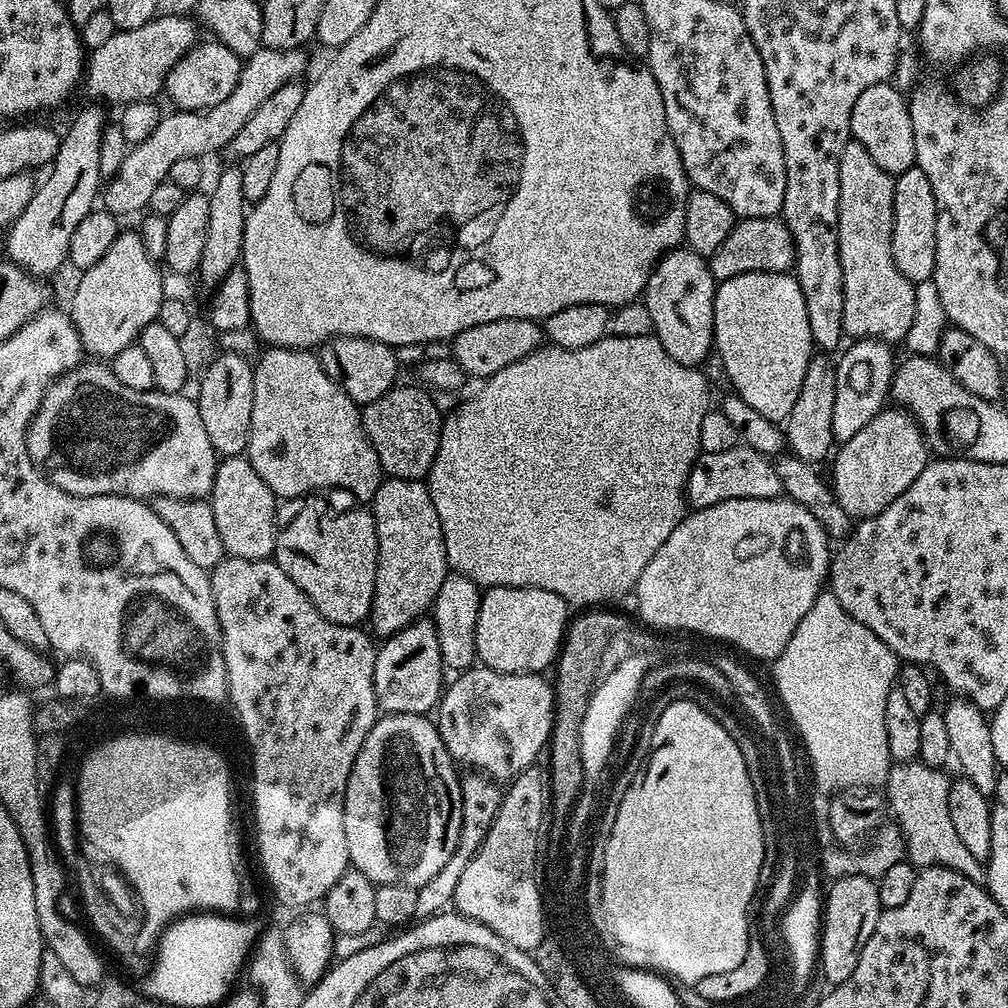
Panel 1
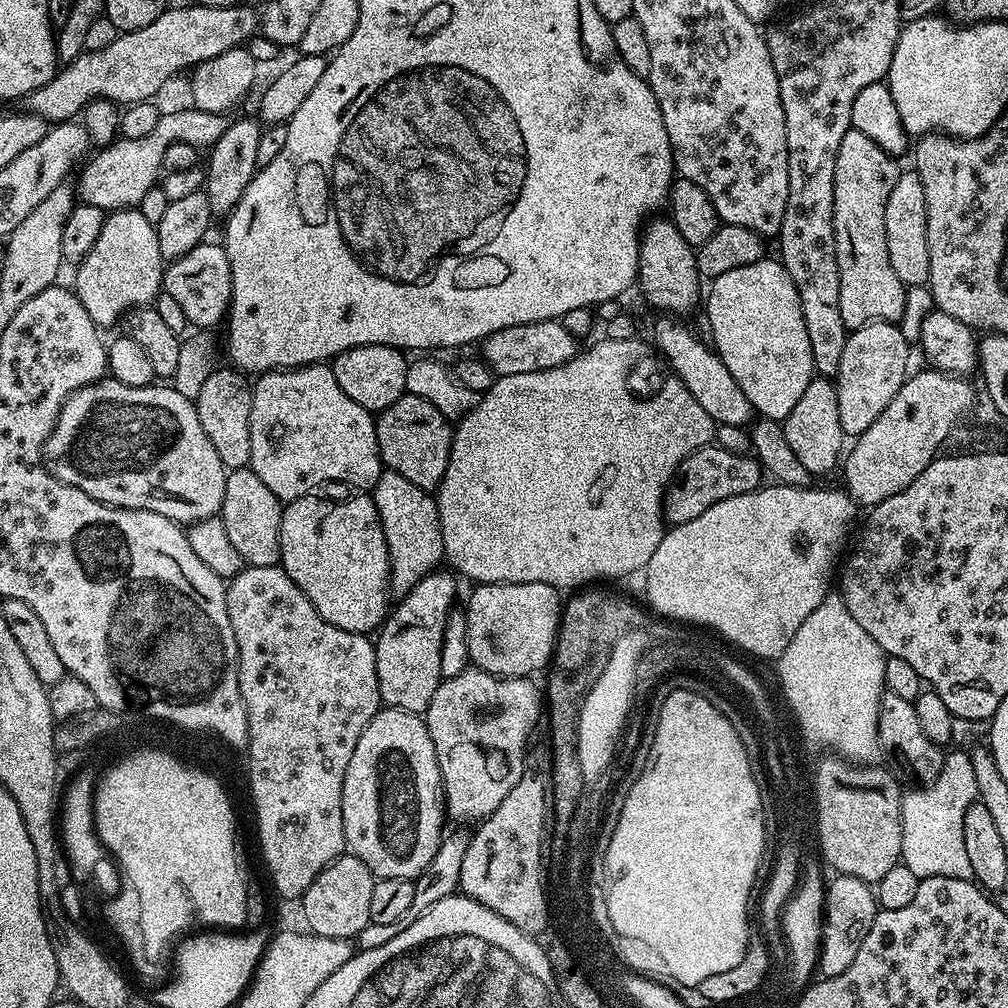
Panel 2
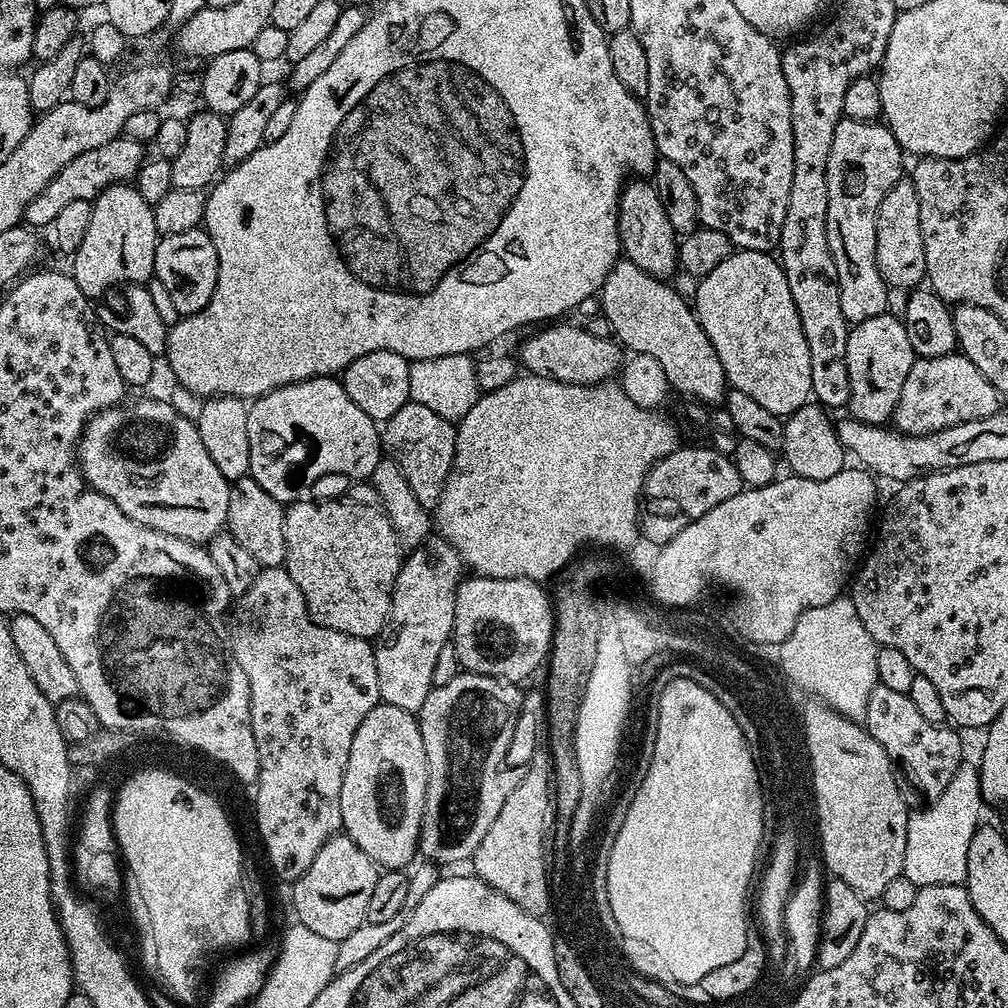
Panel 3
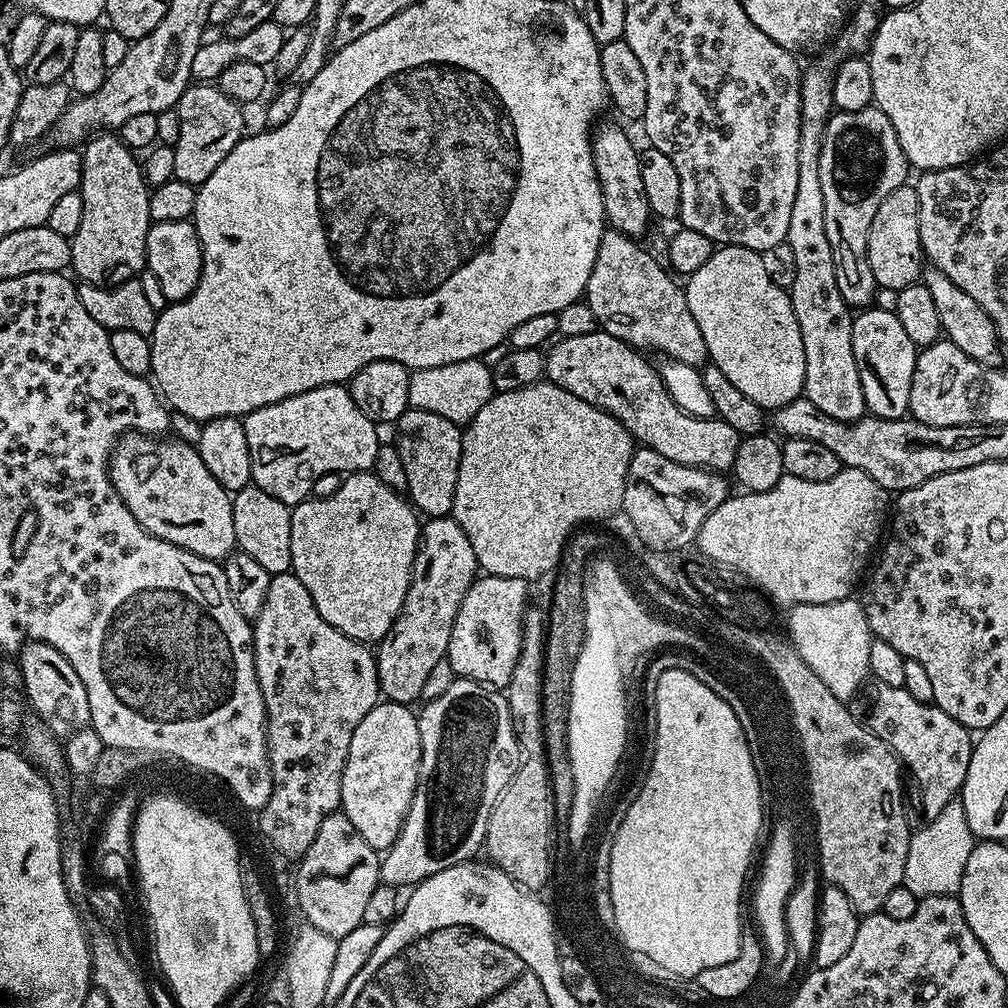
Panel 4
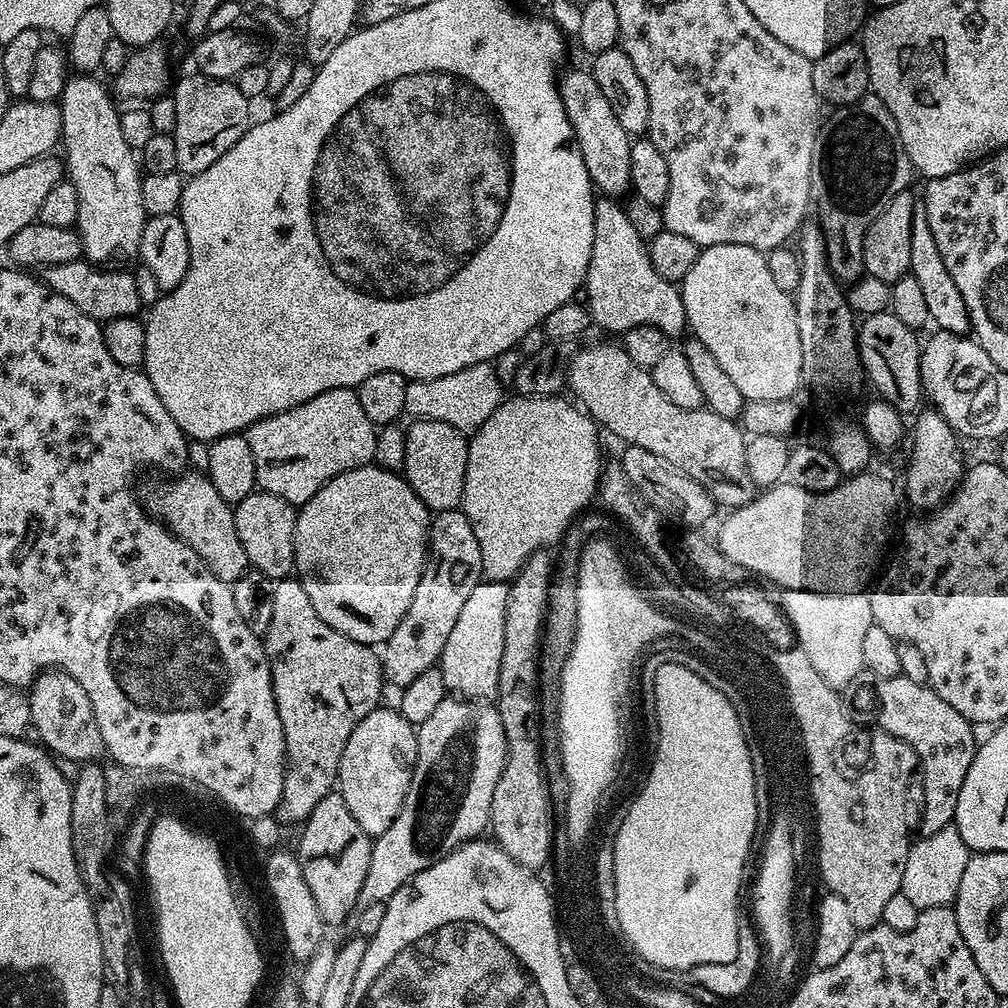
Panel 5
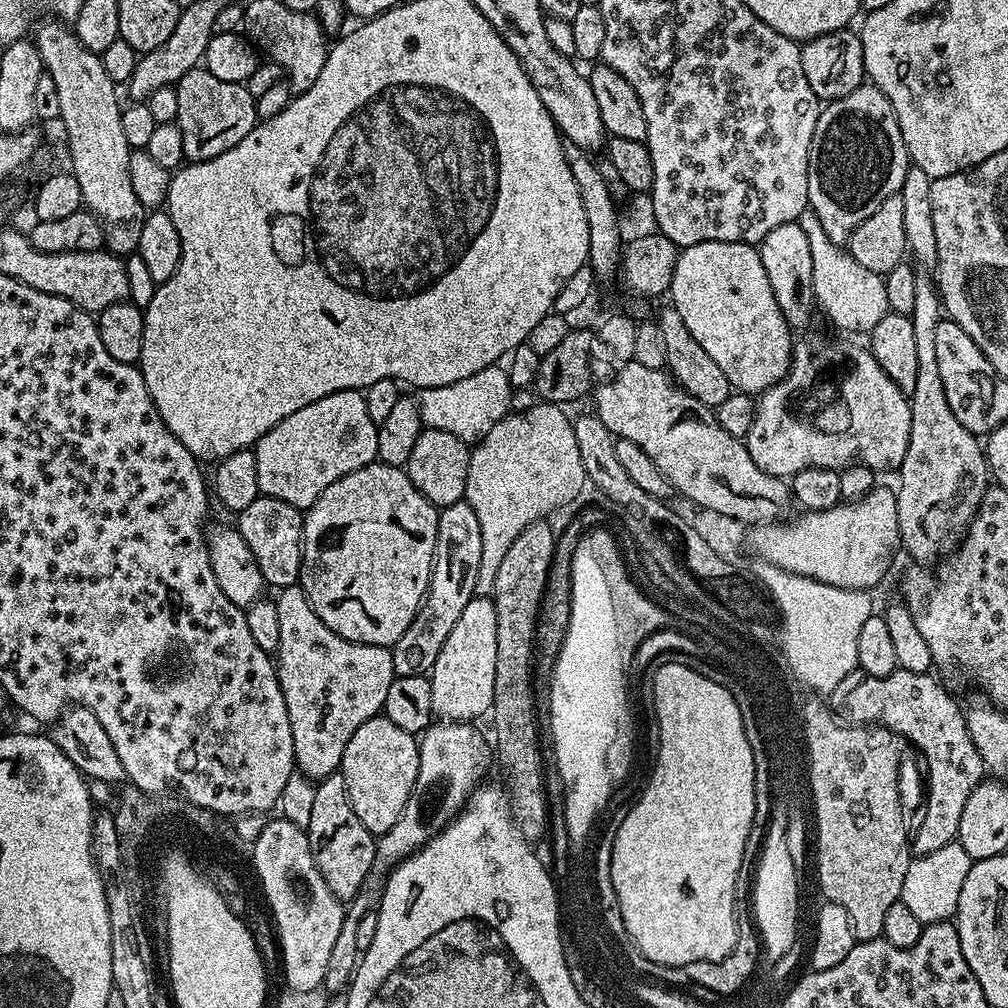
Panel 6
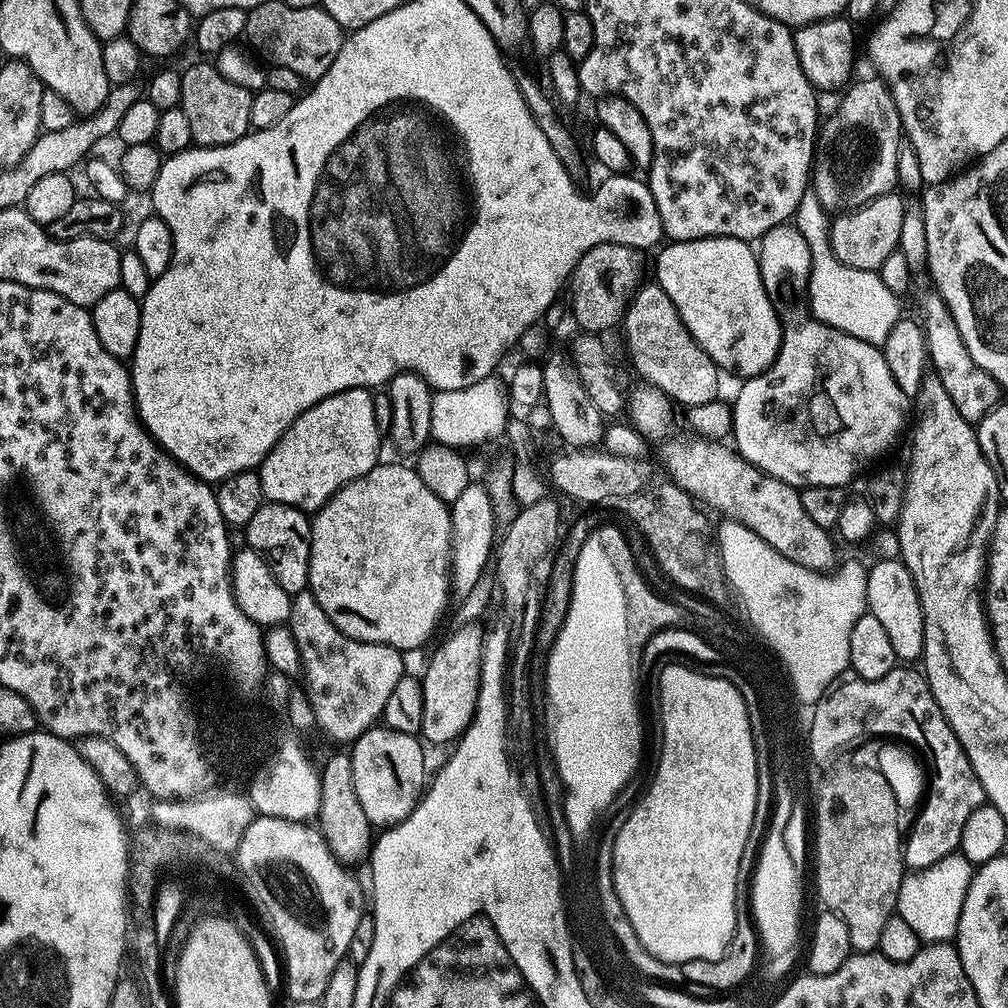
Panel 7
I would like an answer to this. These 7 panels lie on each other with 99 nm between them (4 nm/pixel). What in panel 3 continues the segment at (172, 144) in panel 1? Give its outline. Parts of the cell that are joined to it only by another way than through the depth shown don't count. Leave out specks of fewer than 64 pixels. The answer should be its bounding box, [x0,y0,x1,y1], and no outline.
[24,138,146,226]

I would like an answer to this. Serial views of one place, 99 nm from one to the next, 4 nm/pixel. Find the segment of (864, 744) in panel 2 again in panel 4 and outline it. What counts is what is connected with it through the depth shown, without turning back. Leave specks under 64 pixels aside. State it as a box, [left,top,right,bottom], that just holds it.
[793,598,874,701]

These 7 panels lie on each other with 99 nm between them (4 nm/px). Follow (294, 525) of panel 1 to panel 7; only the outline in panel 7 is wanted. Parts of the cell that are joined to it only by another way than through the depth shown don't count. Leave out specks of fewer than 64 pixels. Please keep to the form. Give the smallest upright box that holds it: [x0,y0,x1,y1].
[307,463,452,653]

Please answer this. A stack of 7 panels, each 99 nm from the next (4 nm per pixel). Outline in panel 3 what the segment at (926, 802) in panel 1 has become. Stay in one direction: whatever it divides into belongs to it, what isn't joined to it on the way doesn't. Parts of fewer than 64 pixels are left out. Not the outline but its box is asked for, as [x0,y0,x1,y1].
[902,763,986,888]

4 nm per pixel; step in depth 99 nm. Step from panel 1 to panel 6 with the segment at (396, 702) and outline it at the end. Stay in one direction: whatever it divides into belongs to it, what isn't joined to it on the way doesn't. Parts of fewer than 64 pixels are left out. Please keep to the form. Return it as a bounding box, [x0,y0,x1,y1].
[390,499,482,676]

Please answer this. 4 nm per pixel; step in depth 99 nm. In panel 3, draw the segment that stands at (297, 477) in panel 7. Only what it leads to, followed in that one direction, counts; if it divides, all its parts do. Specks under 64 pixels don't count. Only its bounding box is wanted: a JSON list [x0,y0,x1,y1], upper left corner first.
[248,376,382,505]

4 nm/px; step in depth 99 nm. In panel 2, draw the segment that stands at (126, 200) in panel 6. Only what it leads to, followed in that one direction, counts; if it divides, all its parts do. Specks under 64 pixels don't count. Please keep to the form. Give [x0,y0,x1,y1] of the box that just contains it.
[75,207,166,330]

